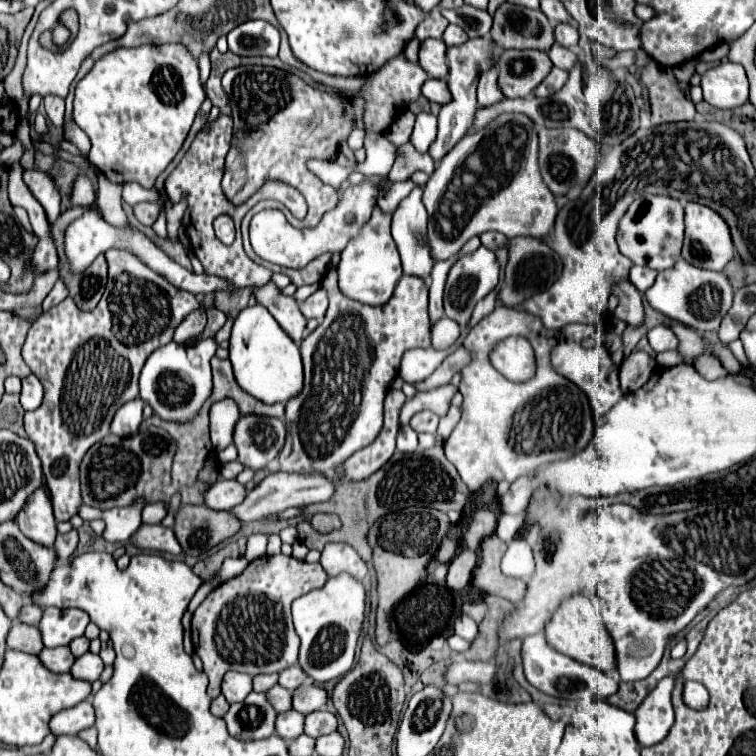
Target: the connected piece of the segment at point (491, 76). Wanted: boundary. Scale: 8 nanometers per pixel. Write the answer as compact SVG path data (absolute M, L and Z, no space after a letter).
M491 66L491 70L485 70L483 74L479 74L477 102L479 102L479 106L491 106L499 100L503 100L503 94L497 86L497 68Z

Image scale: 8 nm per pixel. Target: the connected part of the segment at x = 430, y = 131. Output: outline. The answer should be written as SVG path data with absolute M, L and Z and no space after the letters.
M417 114L415 120L415 128L411 134L411 142L417 148L417 152L427 152L427 148L431 146L431 142L437 136L437 118L433 118L433 114Z

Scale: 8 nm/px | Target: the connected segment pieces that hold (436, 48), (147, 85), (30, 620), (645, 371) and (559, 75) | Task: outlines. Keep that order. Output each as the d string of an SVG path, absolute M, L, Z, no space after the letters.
M427 38L419 46L419 66L431 78L445 78L447 76L447 58L445 58L445 42Z
M181 44L119 48L95 62L93 70L75 88L75 122L89 136L89 162L95 164L111 182L139 182L143 188L153 188L155 178L181 150L183 140L205 100L205 90L199 82L199 66L189 50Z
M25 602L23 610L19 610L19 618L23 624L29 624L29 626L37 626L39 620L41 620L41 608L37 604L31 604L31 602Z
M631 352L619 366L619 382L621 382L621 390L625 394L639 390L639 386L643 386L647 382L647 378L651 378L651 374L655 372L657 362L645 354L645 352Z
M551 68L551 72L547 74L547 78L535 88L535 94L545 98L545 96L557 92L565 82L567 82L567 72L561 70L561 68Z

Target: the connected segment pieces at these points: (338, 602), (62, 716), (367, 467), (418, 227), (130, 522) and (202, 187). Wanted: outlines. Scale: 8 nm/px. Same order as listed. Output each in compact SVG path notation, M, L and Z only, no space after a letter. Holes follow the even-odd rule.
M339 574L329 578L321 590L311 590L309 594L297 598L291 606L293 626L299 634L299 666L317 684L327 680L337 680L347 670L351 670L355 660L357 640L361 636L361 626L365 618L365 588L359 580L349 574Z
M83 700L77 706L55 714L49 722L49 730L55 736L59 736L59 734L77 734L85 728L91 728L93 724L95 724L93 706L87 700Z
M389 390L385 400L385 424L375 438L373 444L367 448L351 454L339 468L335 468L337 474L343 474L345 480L365 480L373 472L377 472L395 452L395 438L399 430L399 408L405 402L405 394L401 390Z
M415 186L407 198L399 202L391 218L391 236L399 248L403 272L429 280L433 260L427 246L419 246L419 238L427 228L427 210L421 202L423 188Z
M139 498L139 502L133 502L131 506L111 508L111 510L95 510L95 518L103 518L107 528L103 532L103 538L113 542L127 542L131 534L141 526L141 512L147 506L145 498Z
M219 116L213 124L209 124L205 130L201 130L191 148L185 152L183 160L179 162L179 166L169 174L169 178L165 180L165 192L169 196L171 202L179 202L179 200L187 200L187 218L185 224L193 226L193 230L187 230L191 242L193 242L193 252L199 258L199 262L205 268L205 274L213 274L219 278L225 278L227 282L233 282L235 286L243 288L243 286L263 286L269 282L271 278L271 270L255 264L243 250L241 244L241 220L243 216L259 202L259 200L279 200L283 204L287 204L287 208L291 210L291 214L295 218L305 218L307 214L307 204L305 198L299 194L299 190L291 188L289 184L283 182L267 182L259 192L255 192L247 202L243 202L241 206L233 206L231 202L227 202L225 194L221 192L221 176L223 176L223 162L225 162L225 154L231 146L231 128L233 128L233 120L229 116ZM221 214L229 214L235 222L237 228L237 238L235 244L225 246L217 240L215 232L213 232L213 220Z

